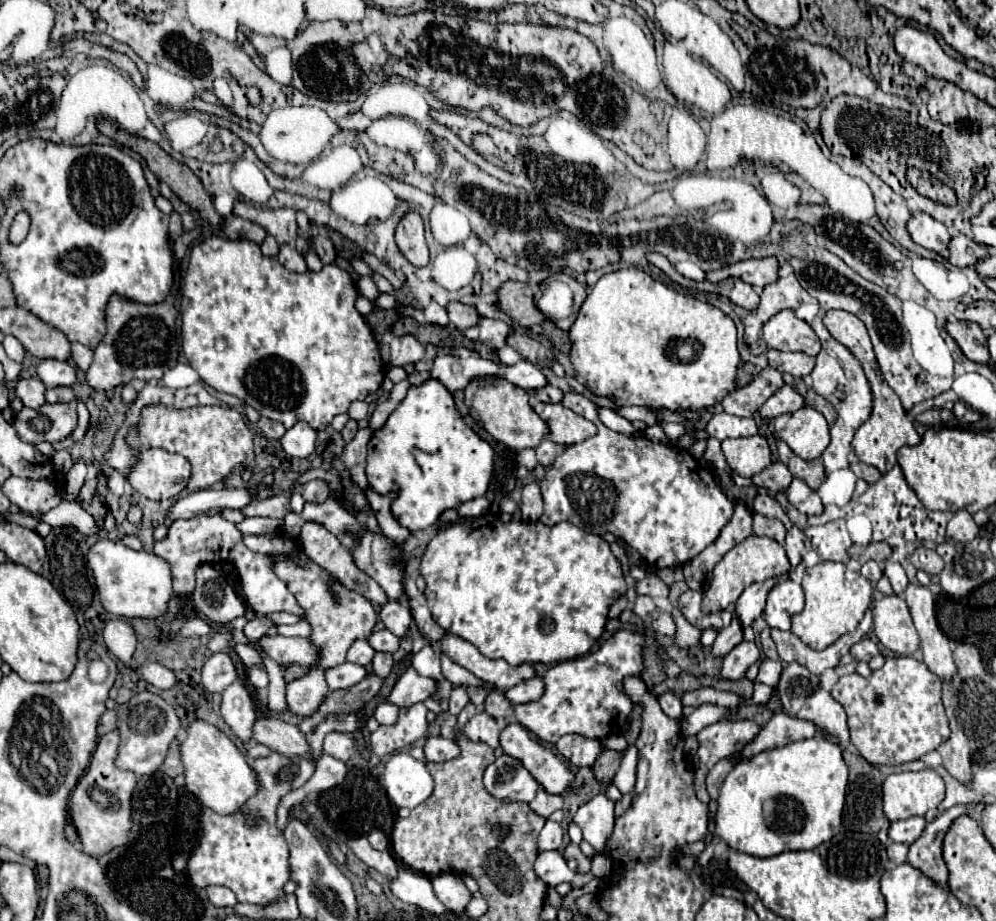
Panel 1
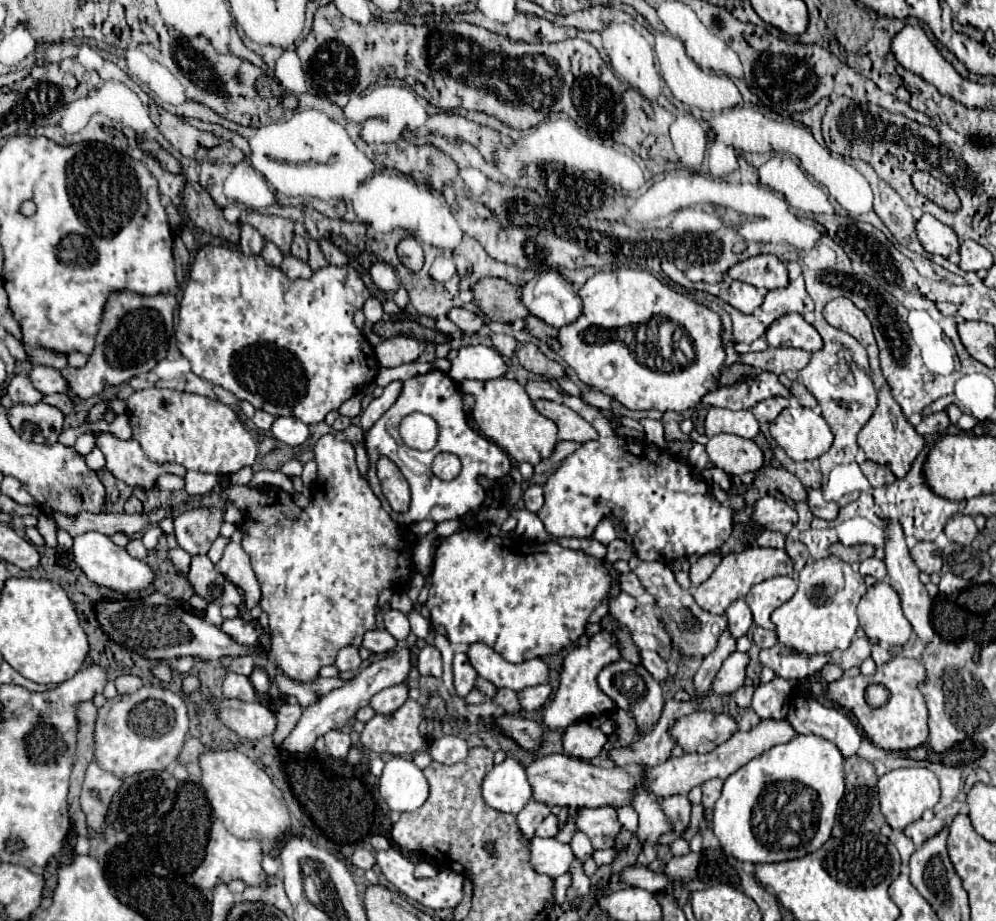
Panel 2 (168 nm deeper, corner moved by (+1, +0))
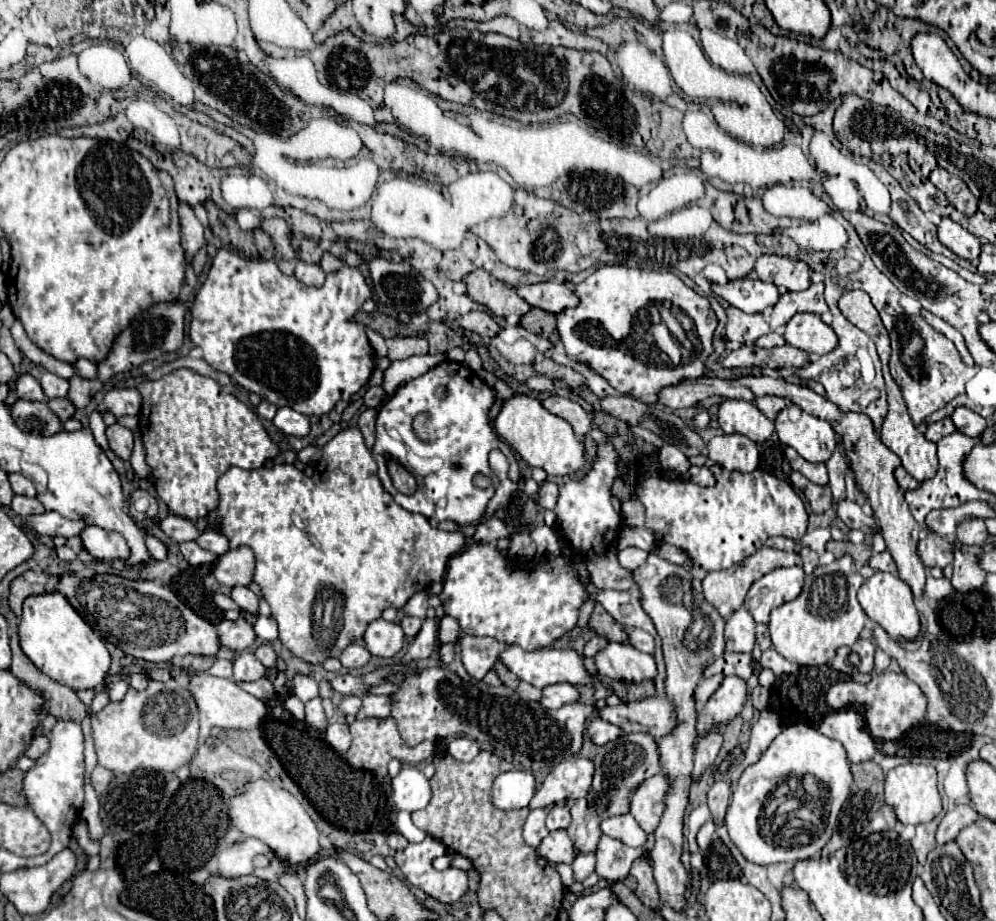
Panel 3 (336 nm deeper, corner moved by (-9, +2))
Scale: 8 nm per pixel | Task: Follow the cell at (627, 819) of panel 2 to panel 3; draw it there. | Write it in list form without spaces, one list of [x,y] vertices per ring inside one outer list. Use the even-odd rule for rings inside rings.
[[[602,835],[596,850],[596,872],[604,880],[624,880],[638,856],[638,848],[630,848],[619,840]]]

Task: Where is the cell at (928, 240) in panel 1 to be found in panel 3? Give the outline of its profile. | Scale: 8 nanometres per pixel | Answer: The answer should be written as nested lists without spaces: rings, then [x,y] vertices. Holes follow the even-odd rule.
[[[942,218],[938,226],[938,238],[944,246],[948,246],[958,258],[966,260],[976,260],[980,256],[980,240],[964,230],[960,224],[956,224],[950,218]]]

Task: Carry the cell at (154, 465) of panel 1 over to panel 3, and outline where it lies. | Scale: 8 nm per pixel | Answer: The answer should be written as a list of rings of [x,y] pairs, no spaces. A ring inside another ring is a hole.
[[[120,424],[106,426],[106,440],[108,440],[110,448],[116,452],[116,456],[120,456],[122,460],[130,458],[134,436],[132,436],[132,432],[128,428],[124,428]]]

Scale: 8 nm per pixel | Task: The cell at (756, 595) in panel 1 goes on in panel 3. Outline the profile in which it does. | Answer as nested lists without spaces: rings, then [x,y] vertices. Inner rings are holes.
[[[740,608],[736,610],[730,620],[726,620],[724,640],[726,640],[726,652],[736,654],[750,654],[754,648],[754,620],[748,610]]]

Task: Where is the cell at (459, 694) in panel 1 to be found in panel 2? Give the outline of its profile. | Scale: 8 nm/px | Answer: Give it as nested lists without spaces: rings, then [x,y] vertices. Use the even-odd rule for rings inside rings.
[[[464,652],[454,656],[454,688],[456,694],[460,698],[466,698],[466,694],[474,688],[474,680],[476,680],[476,670],[470,666],[468,658]]]

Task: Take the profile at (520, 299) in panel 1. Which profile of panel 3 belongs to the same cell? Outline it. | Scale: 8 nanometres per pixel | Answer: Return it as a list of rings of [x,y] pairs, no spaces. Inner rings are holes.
[[[482,268],[470,272],[464,276],[464,284],[468,288],[468,296],[484,304],[492,310],[496,316],[508,316],[508,314],[526,314],[530,310],[530,304],[522,300],[514,288],[508,288],[500,280],[496,280],[490,272],[484,272]]]

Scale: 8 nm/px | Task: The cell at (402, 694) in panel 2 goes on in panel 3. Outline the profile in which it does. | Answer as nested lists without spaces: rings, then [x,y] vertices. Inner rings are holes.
[[[364,696],[362,708],[356,714],[356,720],[366,718],[388,718],[390,716],[390,698],[388,696]]]

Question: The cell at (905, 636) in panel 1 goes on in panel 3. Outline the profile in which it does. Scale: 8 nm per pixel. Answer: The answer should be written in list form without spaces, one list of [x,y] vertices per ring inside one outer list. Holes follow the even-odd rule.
[[[876,572],[874,576],[866,578],[858,590],[858,602],[864,608],[866,616],[880,624],[894,640],[914,640],[920,632],[920,618],[918,610],[912,602],[912,590],[904,580],[890,572]]]

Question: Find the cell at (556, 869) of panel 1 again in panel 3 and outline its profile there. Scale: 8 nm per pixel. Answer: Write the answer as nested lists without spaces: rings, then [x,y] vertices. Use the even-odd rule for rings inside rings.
[[[566,830],[550,832],[542,840],[538,852],[544,858],[548,858],[550,862],[566,862],[566,864],[570,864],[576,858],[576,852],[572,852],[572,840],[568,840]]]

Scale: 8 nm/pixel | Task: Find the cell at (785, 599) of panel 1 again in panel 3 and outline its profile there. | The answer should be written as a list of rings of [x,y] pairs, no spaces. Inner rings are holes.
[[[802,566],[776,568],[752,584],[744,600],[744,608],[752,614],[756,622],[768,622],[770,610],[778,608],[784,602],[794,600],[800,594],[802,584],[804,584]]]

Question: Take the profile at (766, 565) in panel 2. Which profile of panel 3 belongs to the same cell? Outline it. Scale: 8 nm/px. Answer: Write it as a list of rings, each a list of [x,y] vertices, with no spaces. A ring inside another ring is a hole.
[[[760,548],[740,564],[734,564],[728,570],[718,570],[718,572],[708,572],[708,576],[702,580],[702,590],[704,590],[704,600],[712,604],[722,618],[728,618],[732,612],[740,610],[744,604],[744,598],[750,590],[750,586],[764,574],[768,574],[774,568],[780,566],[796,566],[800,564],[800,556],[796,552],[782,552],[774,548]]]

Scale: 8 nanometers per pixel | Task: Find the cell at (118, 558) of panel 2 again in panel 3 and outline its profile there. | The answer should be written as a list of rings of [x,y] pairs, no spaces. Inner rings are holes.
[[[86,526],[80,532],[84,548],[102,560],[112,560],[112,558],[124,558],[128,556],[128,546],[124,544],[124,538],[118,532],[104,530],[100,526]]]

